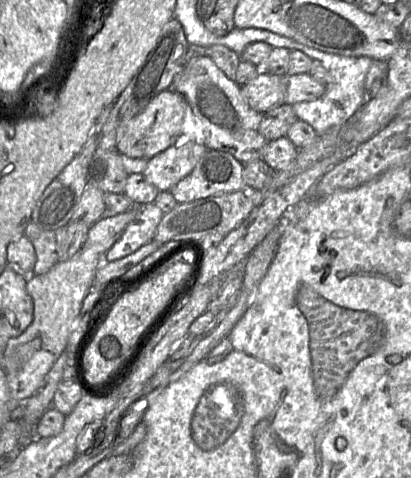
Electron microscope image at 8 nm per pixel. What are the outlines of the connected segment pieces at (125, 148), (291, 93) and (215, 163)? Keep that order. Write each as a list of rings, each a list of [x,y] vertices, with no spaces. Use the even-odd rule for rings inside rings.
[[[170,88],[159,93],[140,113],[123,125],[116,144],[117,152],[130,158],[150,159],[172,146],[182,134],[186,104],[181,92]]]
[[[309,73],[286,74],[281,78],[284,85],[284,103],[289,105],[316,100],[326,91],[326,84],[315,80]]]
[[[208,149],[190,174],[170,189],[178,203],[245,189],[243,164],[232,154]]]

